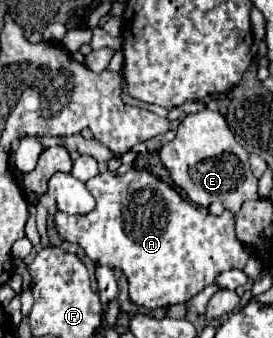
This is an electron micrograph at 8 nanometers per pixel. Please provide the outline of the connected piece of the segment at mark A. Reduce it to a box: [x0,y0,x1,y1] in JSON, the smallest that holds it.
[55,168,249,310]

